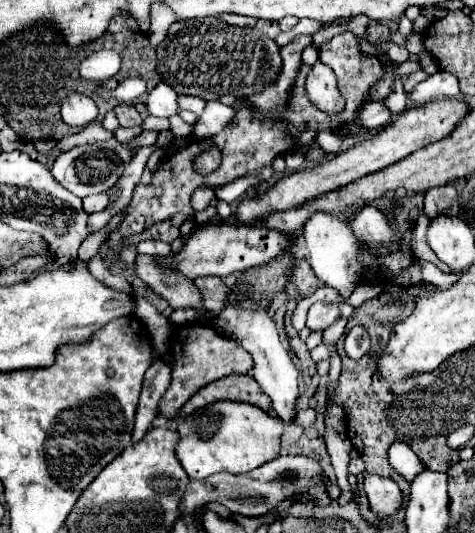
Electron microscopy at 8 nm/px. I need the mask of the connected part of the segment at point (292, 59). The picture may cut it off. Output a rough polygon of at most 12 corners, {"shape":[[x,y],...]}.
{"shape":[[299,35],[280,48],[282,70],[272,88],[290,86],[302,64],[300,53],[313,42]]}

